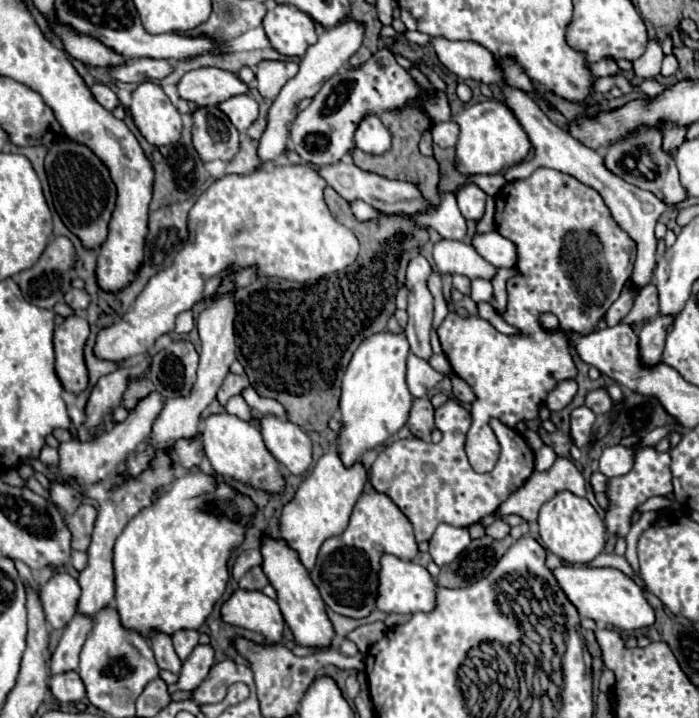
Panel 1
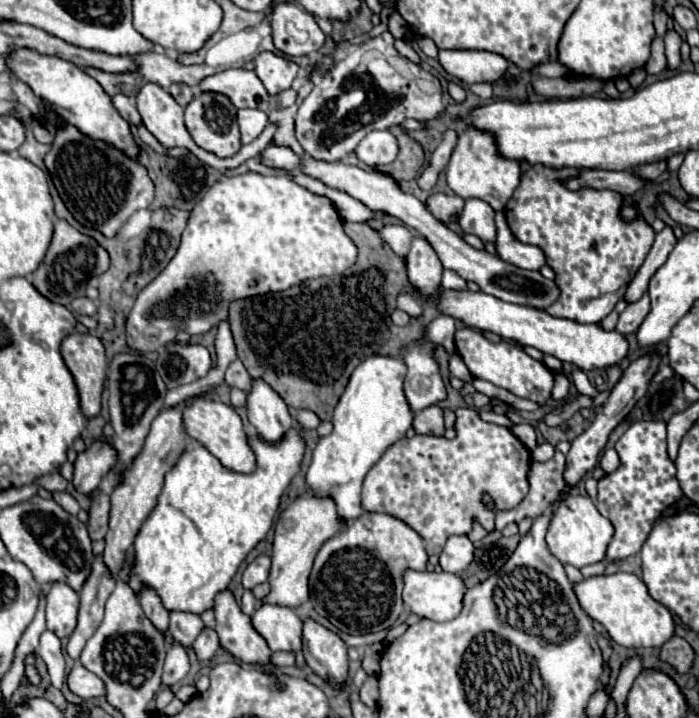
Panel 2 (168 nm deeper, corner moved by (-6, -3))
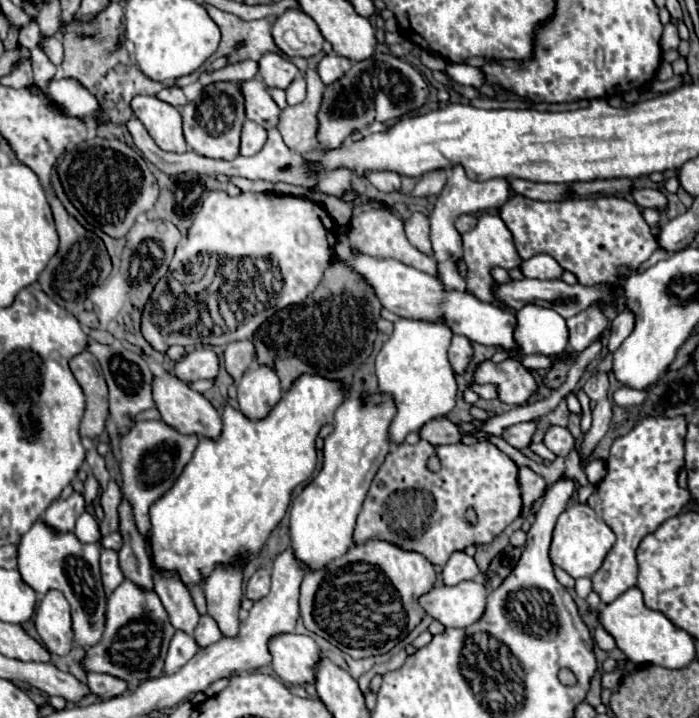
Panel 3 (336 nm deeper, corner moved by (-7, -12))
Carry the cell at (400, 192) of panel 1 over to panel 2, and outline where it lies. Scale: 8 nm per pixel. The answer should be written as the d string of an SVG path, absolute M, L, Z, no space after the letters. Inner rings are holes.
M436 193L428 199L426 203L428 211L442 223L456 223L458 215L462 213L464 207L464 199L458 195L444 195L444 193Z

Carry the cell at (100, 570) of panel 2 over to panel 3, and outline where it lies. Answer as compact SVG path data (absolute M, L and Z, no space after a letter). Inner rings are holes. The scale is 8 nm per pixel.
M101 548L101 578L103 578L105 596L109 598L113 594L113 590L123 582L123 574L121 574L115 550Z

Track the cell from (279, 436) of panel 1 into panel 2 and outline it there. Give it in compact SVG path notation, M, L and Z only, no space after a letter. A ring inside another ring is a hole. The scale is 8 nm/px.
M252 379L246 409L248 409L248 421L252 423L256 433L270 443L280 441L282 435L294 423L282 397L262 379Z

